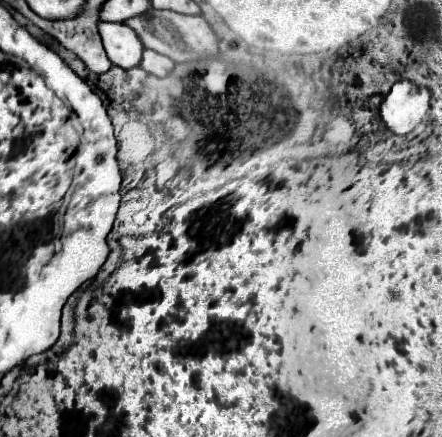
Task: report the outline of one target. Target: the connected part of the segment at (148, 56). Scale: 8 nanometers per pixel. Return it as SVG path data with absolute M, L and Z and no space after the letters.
M144 49L140 67L142 67L144 71L148 71L148 73L156 75L156 77L166 77L166 75L172 71L172 67L174 67L174 61L172 61L170 57L164 57L164 55L156 53L156 51Z

